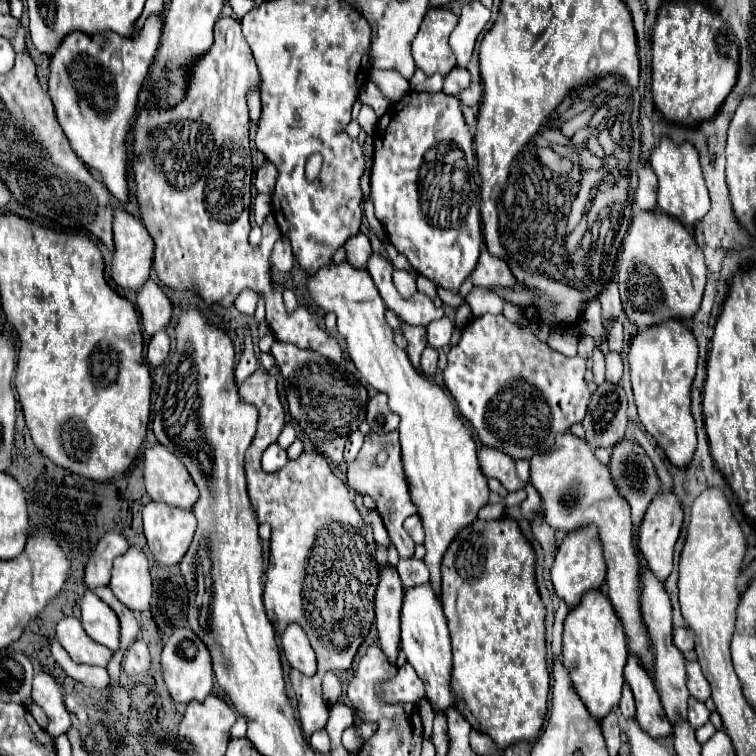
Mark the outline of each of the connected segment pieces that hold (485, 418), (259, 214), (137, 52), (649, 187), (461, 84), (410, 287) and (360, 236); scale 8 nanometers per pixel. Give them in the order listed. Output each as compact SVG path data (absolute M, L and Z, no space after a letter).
M483 315L483 317L473 319L463 329L461 341L457 345L453 345L451 351L447 353L447 359L449 359L449 363L447 363L447 369L445 369L445 385L447 385L449 393L455 399L457 407L459 407L459 413L473 425L473 429L477 431L477 435L479 435L483 445L491 445L493 449L503 451L503 453L507 453L513 459L531 459L537 453L545 453L555 443L555 435L557 433L569 431L569 427L573 423L581 423L583 417L585 417L585 411L587 411L587 405L589 405L589 397L591 397L591 393L587 391L587 385L585 385L585 359L581 359L581 357L565 357L565 355L557 353L549 345L541 343L533 335L533 331L529 327L519 327L519 325L511 323L511 321L507 321L503 315Z
M257 195L255 197L255 223L261 227L269 213L271 213L271 197Z
M165 11L151 15L145 21L145 27L131 37L121 37L115 33L105 33L105 35L87 35L81 31L69 33L55 53L49 57L49 95L57 111L59 125L63 133L67 135L71 149L77 153L77 157L97 173L101 173L103 185L109 189L109 193L125 201L127 199L127 183L125 183L125 159L127 159L127 147L125 147L125 137L129 133L131 119L137 109L137 99L141 85L149 73L151 63L155 61L155 53L159 49L161 33L163 33L163 17Z
M643 165L639 169L639 185L635 191L635 203L639 205L639 209L651 211L657 205L657 177L655 171L649 165Z
M455 67L455 69L445 77L443 93L459 95L467 85L469 85L469 71L467 71L467 69L461 69L461 67Z
M395 269L393 281L395 281L395 287L397 287L397 291L401 293L403 299L411 299L417 293L417 285L415 285L413 277L407 271L397 271Z
M359 231L355 237L349 237L349 239L347 239L345 249L347 249L347 259L349 259L349 263L353 263L355 267L363 267L363 269L365 269L365 263L367 263L369 255L371 255L369 237Z

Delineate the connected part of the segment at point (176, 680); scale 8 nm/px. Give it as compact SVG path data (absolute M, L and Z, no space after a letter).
M189 627L173 631L173 635L169 637L169 641L161 653L161 667L163 667L163 677L167 683L167 689L169 689L171 697L179 703L189 703L193 699L203 701L213 689L215 677L213 677L211 653L207 651L207 645L203 645L203 641L199 641L199 637L189 635Z

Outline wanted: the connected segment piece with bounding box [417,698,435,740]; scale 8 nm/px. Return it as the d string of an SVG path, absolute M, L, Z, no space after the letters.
M421 699L417 703L417 708L420 711L420 715L424 724L424 737L431 740L432 739L432 726L435 714L433 709L427 699Z

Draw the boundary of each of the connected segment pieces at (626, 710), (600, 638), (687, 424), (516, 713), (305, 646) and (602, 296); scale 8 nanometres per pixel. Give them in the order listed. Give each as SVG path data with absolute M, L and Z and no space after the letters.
M625 685L623 687L623 697L621 697L621 703L619 703L619 709L621 709L621 713L623 713L623 717L627 719L627 717L635 717L635 705L633 705L633 693L631 693L631 689Z
M599 589L587 591L581 603L573 607L565 619L563 663L571 673L579 697L597 721L601 721L619 703L623 687L623 667L627 663L627 657L627 637L609 597Z
M663 321L663 325L651 325L651 329L645 329L643 333L637 331L631 337L627 357L641 425L653 435L673 465L685 467L697 447L689 399L697 369L697 341L691 329L681 321Z
M501 517L489 523L477 519L463 527L451 541L441 563L443 589L449 589L449 581L453 581L457 589L459 617L459 623L451 631L451 693L455 709L465 711L471 727L489 735L501 751L515 741L533 743L550 708L551 673L547 671L545 661L545 607L535 583L535 551L521 533L519 523L515 519Z
M297 623L287 625L287 629L279 635L279 639L281 639L283 653L285 653L285 657L293 669L297 669L305 675L313 675L317 671L315 653L309 645L305 631Z
M615 281L605 285L605 289L599 293L599 301L603 307L603 321L621 315L623 305L621 305L621 297L619 297L619 289L617 289Z

